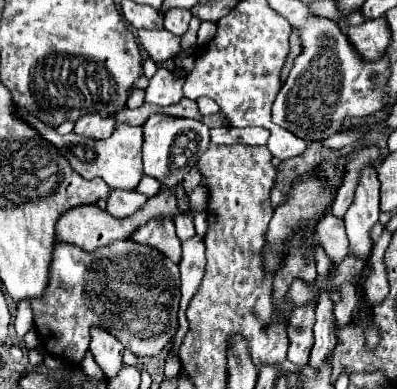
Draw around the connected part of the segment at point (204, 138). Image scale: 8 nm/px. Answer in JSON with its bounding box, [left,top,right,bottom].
[142,114,210,188]

